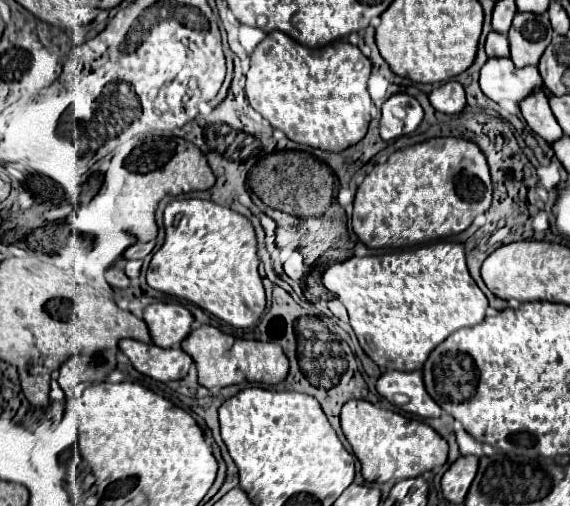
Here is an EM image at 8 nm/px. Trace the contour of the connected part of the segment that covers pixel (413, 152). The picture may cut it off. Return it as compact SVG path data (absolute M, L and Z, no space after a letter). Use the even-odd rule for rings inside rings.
M437 137L395 151L363 179L355 195L353 231L371 249L401 249L439 241L465 231L475 215L491 207L491 177L485 155L473 141L459 137Z

